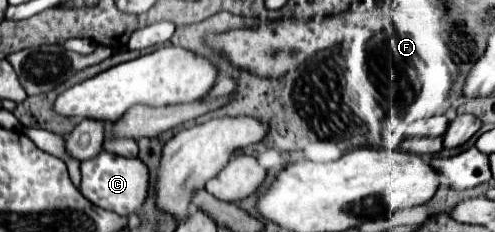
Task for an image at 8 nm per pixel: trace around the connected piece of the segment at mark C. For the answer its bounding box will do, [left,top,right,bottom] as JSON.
[81,152,149,216]

